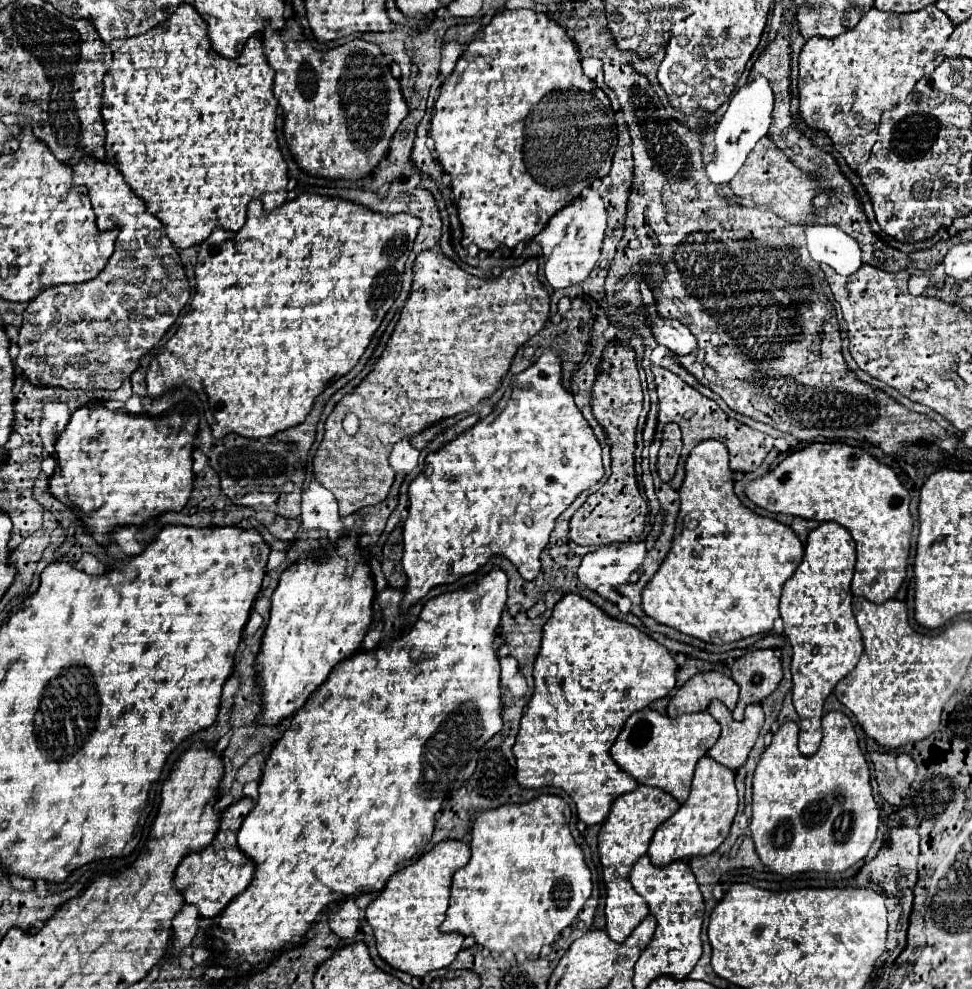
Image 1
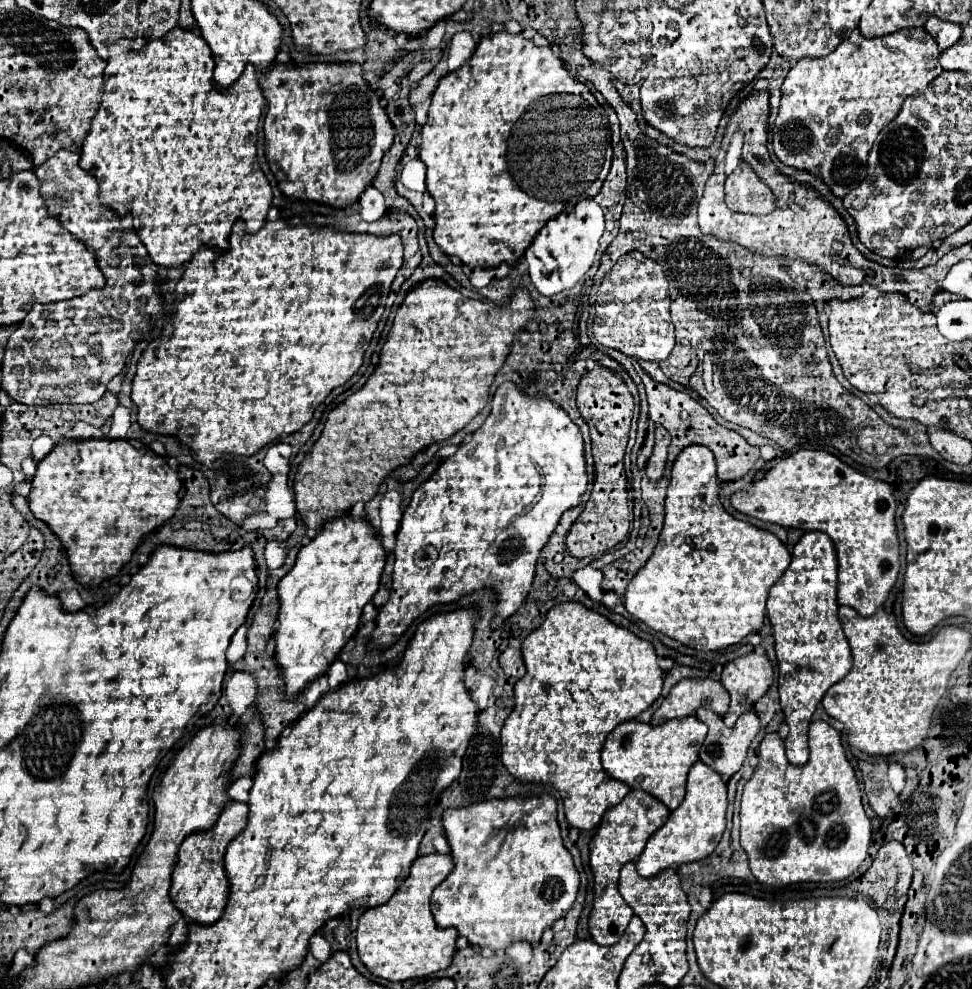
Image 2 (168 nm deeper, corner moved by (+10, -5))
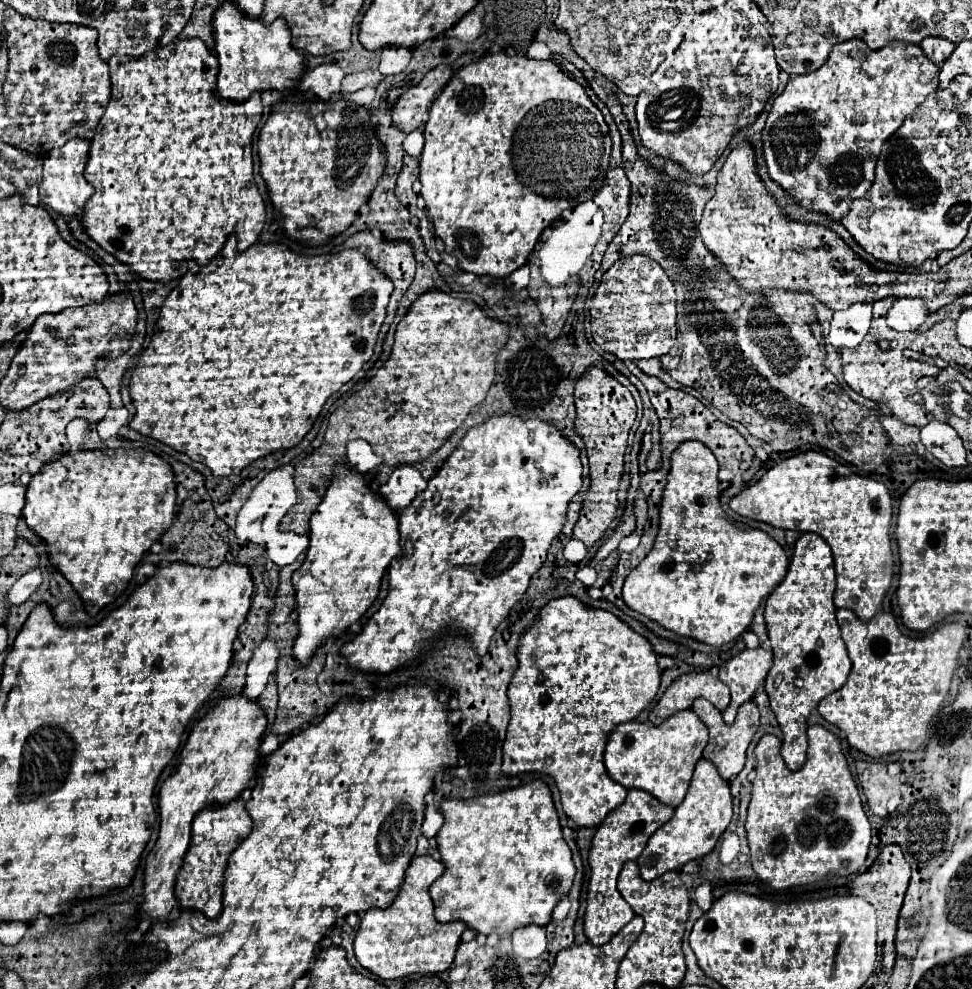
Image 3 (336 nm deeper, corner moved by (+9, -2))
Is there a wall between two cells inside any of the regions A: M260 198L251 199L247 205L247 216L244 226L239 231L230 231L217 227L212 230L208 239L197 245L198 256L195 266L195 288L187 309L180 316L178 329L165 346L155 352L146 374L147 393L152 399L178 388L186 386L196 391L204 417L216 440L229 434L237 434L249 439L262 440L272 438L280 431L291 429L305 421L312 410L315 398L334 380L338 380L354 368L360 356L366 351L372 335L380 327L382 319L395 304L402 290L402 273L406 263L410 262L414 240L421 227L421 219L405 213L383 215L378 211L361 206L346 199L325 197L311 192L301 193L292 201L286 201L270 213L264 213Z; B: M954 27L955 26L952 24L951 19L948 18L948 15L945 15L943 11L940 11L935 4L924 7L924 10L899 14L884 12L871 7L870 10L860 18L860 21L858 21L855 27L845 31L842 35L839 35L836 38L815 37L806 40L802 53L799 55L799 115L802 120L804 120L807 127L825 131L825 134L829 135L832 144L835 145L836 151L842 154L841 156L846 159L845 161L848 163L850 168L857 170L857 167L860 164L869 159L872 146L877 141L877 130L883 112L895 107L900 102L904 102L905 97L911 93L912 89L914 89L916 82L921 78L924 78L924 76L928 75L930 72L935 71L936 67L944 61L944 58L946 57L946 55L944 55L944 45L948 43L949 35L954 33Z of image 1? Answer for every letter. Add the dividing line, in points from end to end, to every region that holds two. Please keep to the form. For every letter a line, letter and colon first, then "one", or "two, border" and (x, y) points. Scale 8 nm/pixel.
A: one
B: one

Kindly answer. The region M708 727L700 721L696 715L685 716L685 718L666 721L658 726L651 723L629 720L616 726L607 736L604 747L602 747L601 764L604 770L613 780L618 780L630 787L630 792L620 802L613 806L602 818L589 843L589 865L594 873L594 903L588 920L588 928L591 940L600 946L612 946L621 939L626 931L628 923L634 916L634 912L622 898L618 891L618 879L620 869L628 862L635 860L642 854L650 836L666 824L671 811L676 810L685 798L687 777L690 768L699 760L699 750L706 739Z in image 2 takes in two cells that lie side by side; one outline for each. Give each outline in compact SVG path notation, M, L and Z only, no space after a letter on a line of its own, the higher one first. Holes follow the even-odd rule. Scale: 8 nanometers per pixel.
M696 715L669 720L658 726L635 719L622 722L606 738L601 764L613 780L627 784L630 789L644 790L674 811L685 798L689 770L699 760L699 750L707 732L708 727Z
M630 789L620 804L613 806L602 818L589 843L589 865L594 873L594 903L588 920L591 940L600 946L612 946L621 939L634 912L618 891L620 869L642 854L650 836L666 824L671 811L644 790Z

